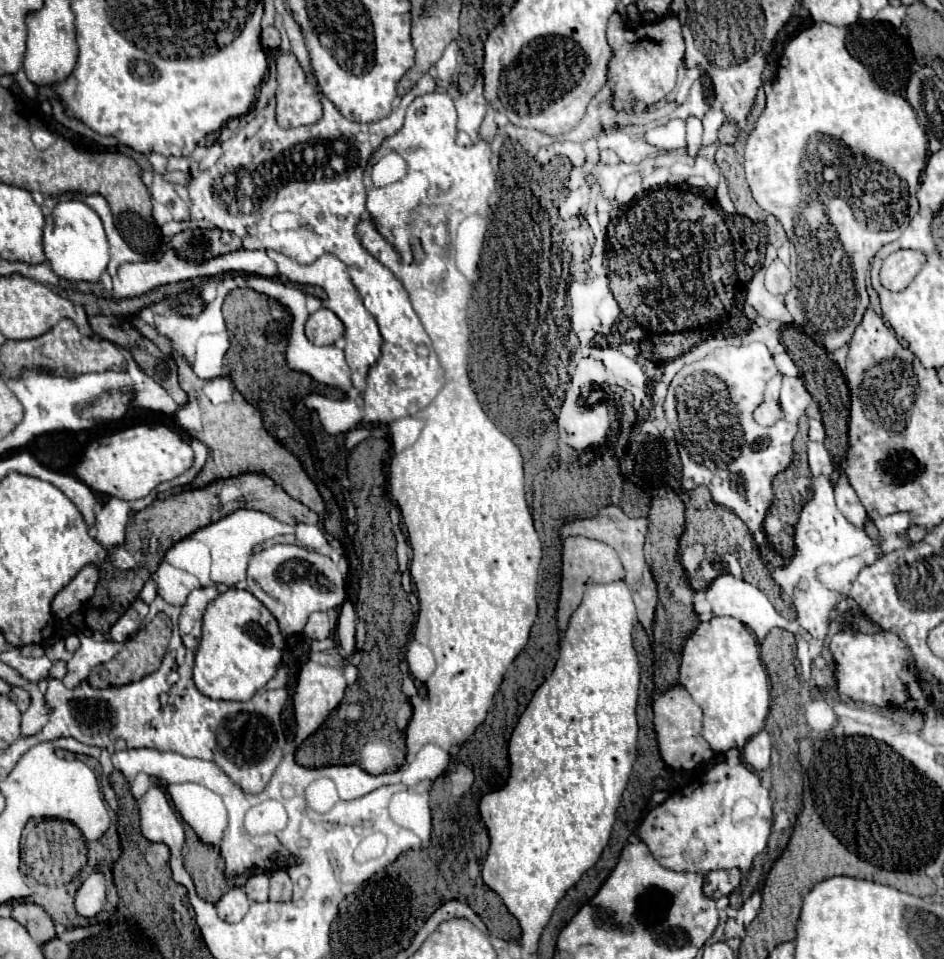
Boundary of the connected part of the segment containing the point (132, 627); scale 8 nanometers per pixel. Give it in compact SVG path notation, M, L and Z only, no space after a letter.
M135 599L135 601L131 603L131 607L123 613L123 617L109 629L107 641L119 643L119 641L125 641L127 637L131 637L133 633L137 633L137 631L141 629L143 621L145 621L147 611L149 611L149 607L147 607L143 601Z

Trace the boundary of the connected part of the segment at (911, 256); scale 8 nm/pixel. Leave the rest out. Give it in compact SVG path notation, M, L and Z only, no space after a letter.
M895 251L891 253L881 267L881 283L885 289L903 291L913 279L915 273L923 267L923 253L921 251Z

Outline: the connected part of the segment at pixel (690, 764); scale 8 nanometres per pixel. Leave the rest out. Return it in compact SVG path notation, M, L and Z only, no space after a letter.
M681 685L665 691L663 695L659 695L653 701L654 730L657 735L657 743L659 743L659 753L661 759L673 767L673 769L693 769L703 761L709 761L713 757L711 747L707 745L707 741L701 737L701 719L703 713L701 709L693 703L691 695L687 693L687 689L683 689Z

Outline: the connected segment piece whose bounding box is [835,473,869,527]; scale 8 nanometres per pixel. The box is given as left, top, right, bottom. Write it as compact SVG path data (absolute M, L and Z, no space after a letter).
M841 473L837 485L835 485L835 501L839 511L847 517L849 523L853 523L855 527L863 527L865 521L869 519L859 497L855 497L855 491L851 489L851 485L847 485L847 475Z

